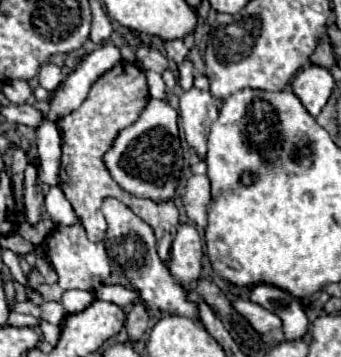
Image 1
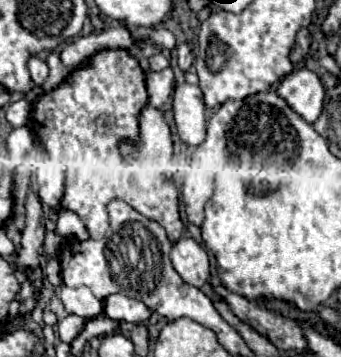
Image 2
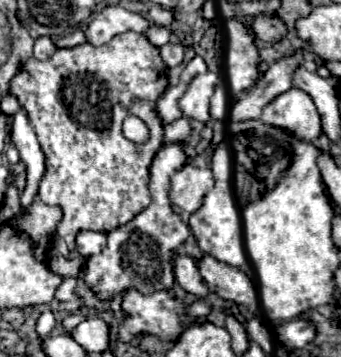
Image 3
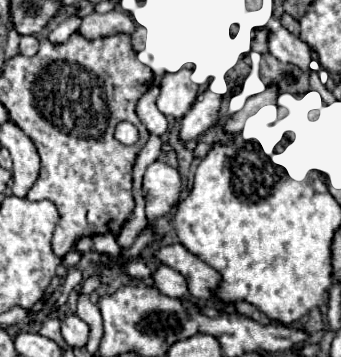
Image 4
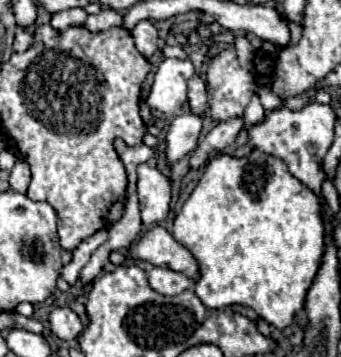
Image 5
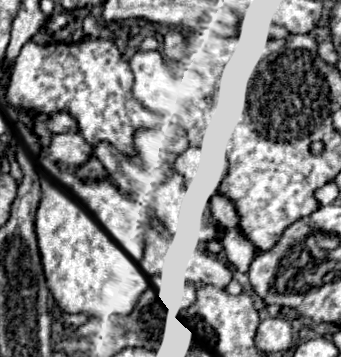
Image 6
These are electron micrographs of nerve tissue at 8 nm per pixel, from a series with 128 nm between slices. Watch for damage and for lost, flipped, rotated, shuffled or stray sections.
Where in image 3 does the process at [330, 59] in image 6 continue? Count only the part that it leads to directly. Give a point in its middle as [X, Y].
[44, 48]

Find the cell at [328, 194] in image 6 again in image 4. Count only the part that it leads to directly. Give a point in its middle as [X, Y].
[26, 170]

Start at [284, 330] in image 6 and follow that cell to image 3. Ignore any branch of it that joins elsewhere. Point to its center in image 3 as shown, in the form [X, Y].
[94, 334]

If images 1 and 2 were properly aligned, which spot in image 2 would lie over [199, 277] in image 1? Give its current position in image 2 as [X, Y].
[205, 278]

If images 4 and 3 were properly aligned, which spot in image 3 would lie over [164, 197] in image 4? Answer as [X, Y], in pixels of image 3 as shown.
[175, 194]

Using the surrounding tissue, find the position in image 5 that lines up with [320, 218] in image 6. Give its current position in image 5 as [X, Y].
[29, 207]

